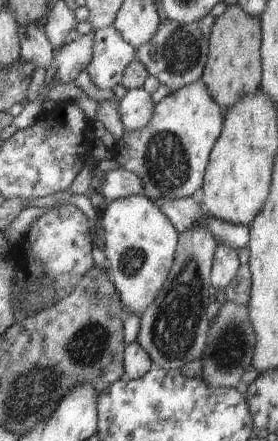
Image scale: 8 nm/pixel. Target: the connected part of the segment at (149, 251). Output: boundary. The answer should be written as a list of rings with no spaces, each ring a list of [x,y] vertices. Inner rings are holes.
[[[127,196],[109,202],[102,214],[106,272],[121,298],[123,306],[135,313],[143,313],[160,294],[162,285],[174,264],[179,233],[158,210],[158,206],[144,196]]]

